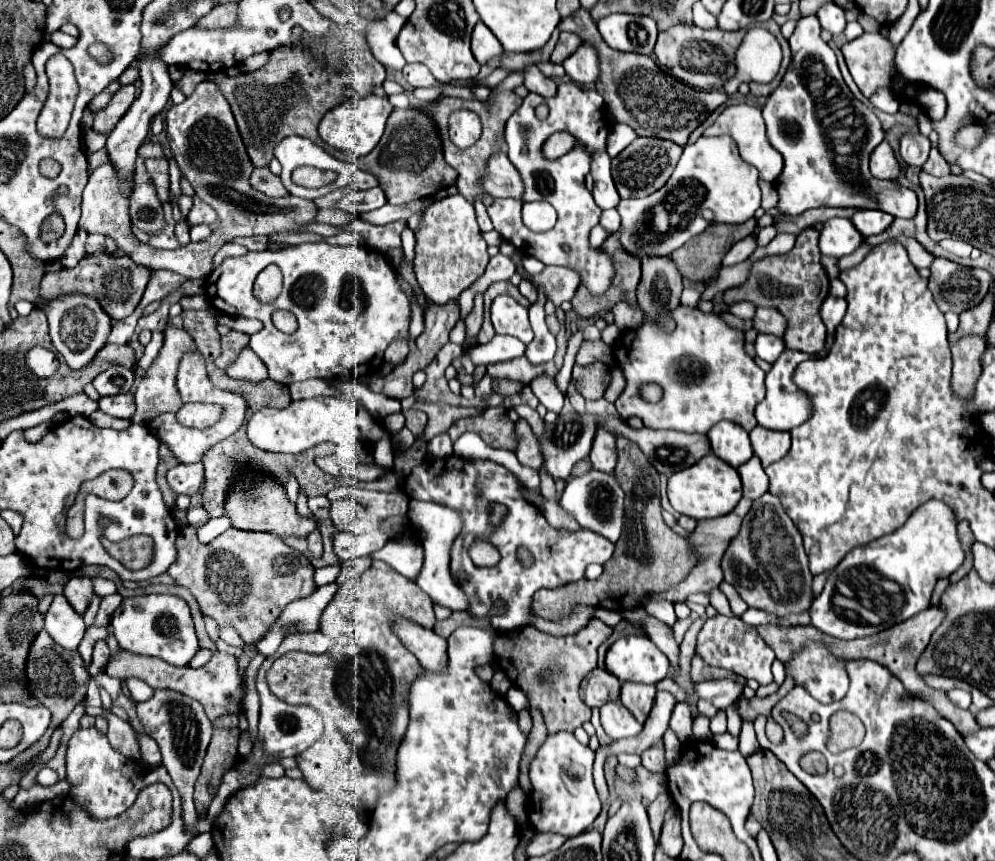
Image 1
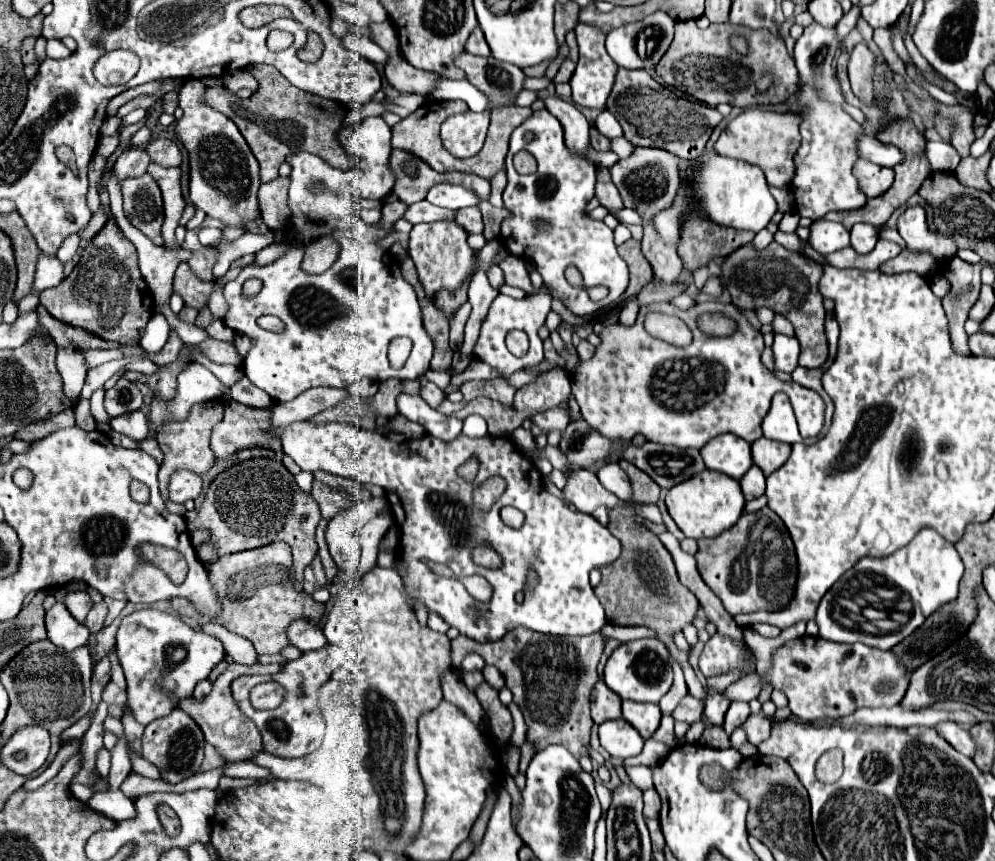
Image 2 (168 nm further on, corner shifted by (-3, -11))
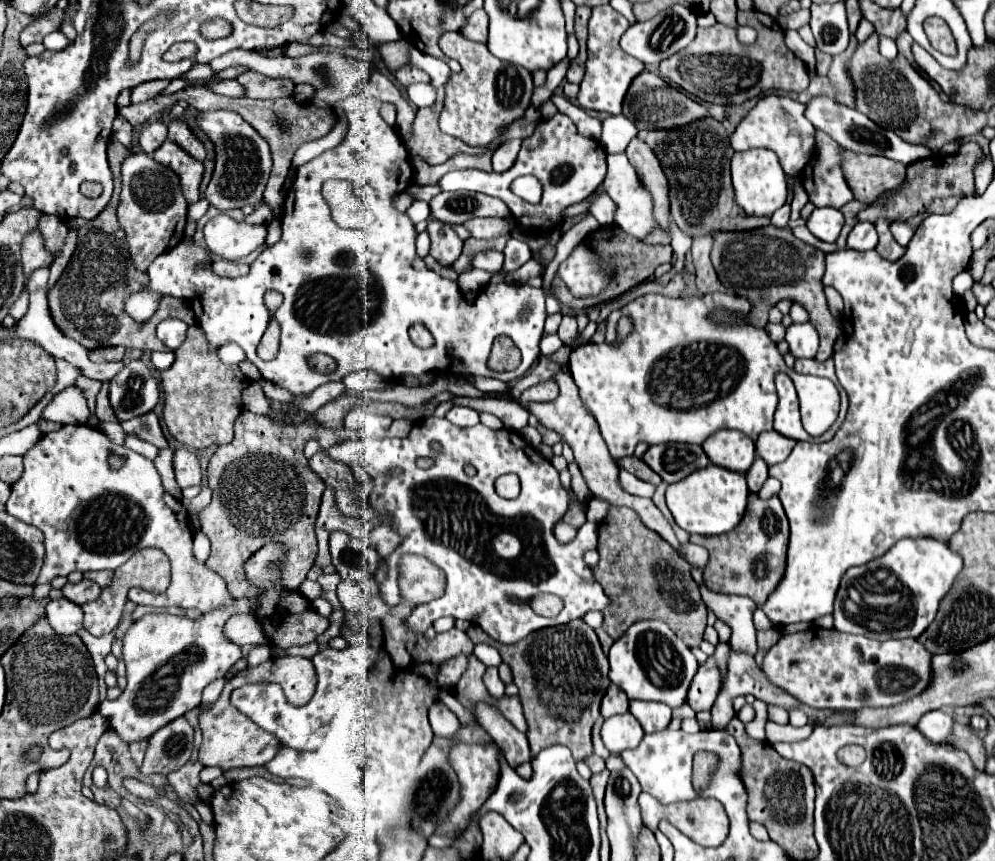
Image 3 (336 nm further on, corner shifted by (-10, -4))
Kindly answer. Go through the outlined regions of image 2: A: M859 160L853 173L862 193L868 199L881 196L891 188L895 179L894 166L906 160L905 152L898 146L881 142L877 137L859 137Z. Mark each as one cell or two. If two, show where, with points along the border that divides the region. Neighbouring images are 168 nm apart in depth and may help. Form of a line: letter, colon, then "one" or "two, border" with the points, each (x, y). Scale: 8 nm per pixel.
A: two, border (859, 159), (865, 158), (893, 169)

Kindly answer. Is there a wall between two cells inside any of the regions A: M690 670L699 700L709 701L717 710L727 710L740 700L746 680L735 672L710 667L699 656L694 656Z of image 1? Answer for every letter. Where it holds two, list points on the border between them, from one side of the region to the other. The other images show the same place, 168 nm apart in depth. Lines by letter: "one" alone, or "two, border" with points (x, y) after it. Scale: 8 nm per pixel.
A: two, border (695, 684), (714, 677), (729, 676), (737, 679), (744, 685)

